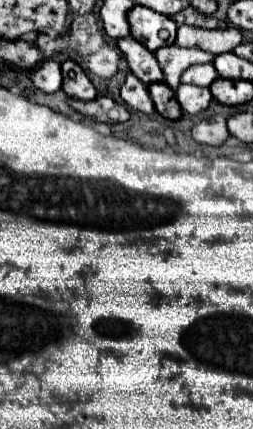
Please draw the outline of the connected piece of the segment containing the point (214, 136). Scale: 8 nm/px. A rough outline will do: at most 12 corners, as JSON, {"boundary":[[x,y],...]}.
{"boundary":[[223,116],[207,118],[191,128],[193,140],[211,146],[229,136]]}

